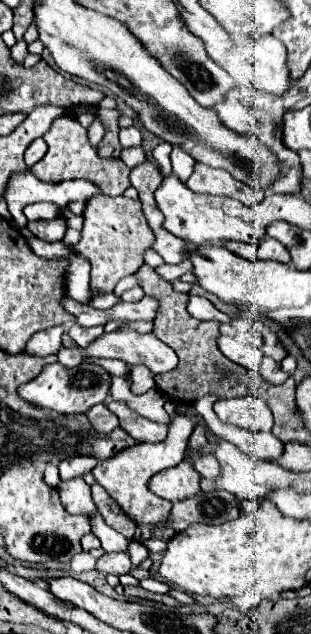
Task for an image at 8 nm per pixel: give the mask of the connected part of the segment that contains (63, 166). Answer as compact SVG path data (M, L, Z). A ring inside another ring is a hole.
M60 116L52 122L50 130L42 136L48 144L46 156L36 162L30 170L42 180L42 182L64 182L74 178L84 178L94 184L98 184L106 196L120 196L130 186L130 168L122 160L104 160L96 154L96 148L90 146L86 138L86 128L78 124L74 116Z

